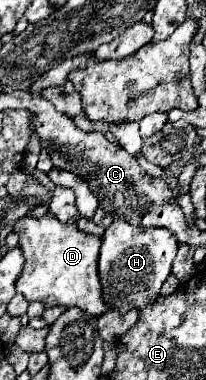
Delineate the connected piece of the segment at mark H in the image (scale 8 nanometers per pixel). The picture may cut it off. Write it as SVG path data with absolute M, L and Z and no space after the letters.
M115 220L111 226L107 226L99 252L99 280L107 308L113 308L125 316L133 308L143 310L143 306L157 302L161 296L159 290L171 274L177 248L179 242L175 234L163 228L141 228L123 220Z

